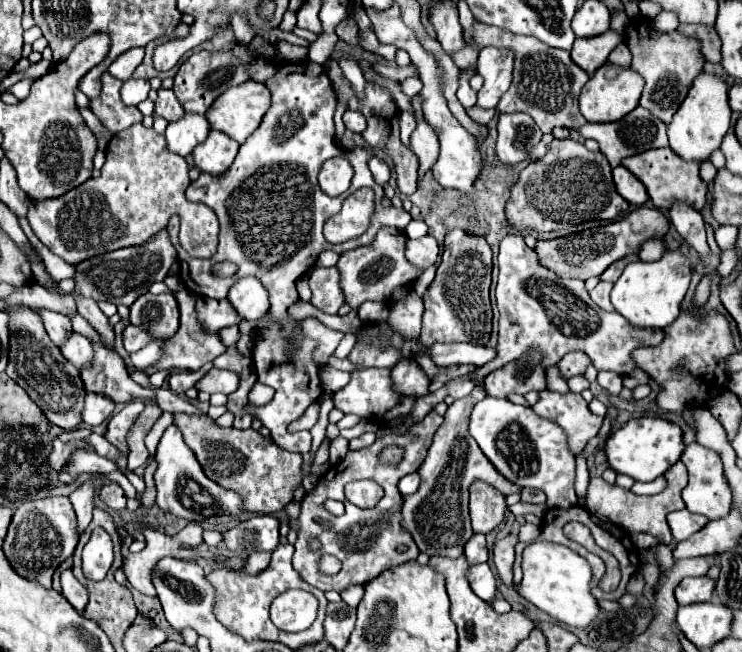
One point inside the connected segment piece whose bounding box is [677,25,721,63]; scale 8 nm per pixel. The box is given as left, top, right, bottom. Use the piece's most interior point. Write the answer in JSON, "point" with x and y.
{"point":[710,43]}

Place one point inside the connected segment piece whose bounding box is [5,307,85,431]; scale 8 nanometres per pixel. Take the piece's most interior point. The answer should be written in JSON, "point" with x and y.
{"point":[35,363]}

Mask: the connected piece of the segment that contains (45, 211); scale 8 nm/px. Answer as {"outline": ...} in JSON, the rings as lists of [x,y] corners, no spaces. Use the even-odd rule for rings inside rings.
{"outline":[[[137,123],[111,137],[107,163],[99,179],[89,179],[85,185],[65,193],[65,197],[33,201],[29,207],[29,225],[55,255],[69,265],[77,265],[115,249],[143,245],[167,227],[171,215],[179,215],[182,247],[192,257],[209,258],[217,251],[217,217],[209,207],[185,199],[189,183],[187,161],[165,149],[163,135]]]}

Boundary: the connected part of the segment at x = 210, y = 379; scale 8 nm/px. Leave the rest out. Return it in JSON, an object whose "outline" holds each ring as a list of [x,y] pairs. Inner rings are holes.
{"outline":[[[213,367],[203,379],[199,379],[195,383],[195,389],[205,391],[209,395],[213,395],[213,393],[229,395],[229,393],[233,393],[237,389],[237,385],[239,385],[239,375],[237,373]]]}

